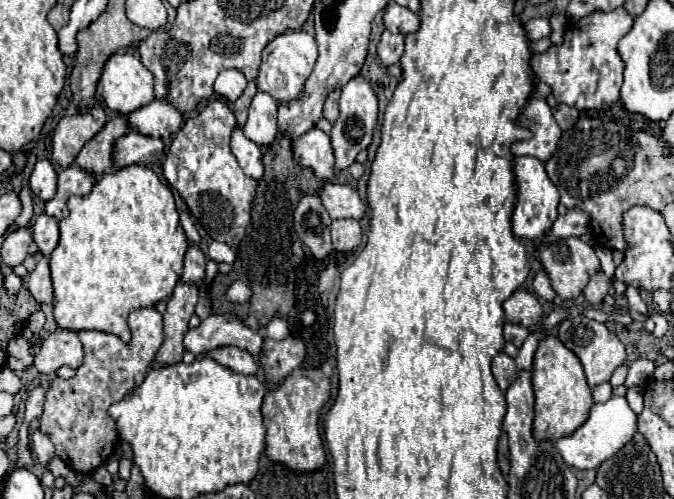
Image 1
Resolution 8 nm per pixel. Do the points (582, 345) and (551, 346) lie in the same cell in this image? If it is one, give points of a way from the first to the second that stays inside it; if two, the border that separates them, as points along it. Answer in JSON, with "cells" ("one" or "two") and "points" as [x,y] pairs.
{"cells":"two","points":[[555,333],[580,359],[588,386],[591,389]]}

